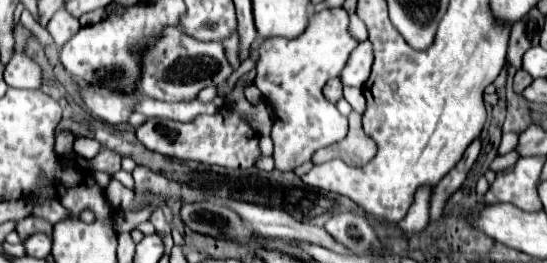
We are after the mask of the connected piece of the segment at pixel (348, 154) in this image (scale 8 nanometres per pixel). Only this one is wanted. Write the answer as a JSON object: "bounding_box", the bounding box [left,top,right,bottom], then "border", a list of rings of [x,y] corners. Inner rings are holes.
{"bounding_box":[313,112,377,166],"border":[[[351,112],[349,114],[349,134],[341,142],[335,142],[319,150],[313,156],[313,162],[323,164],[333,158],[341,158],[343,162],[351,166],[363,166],[375,156],[375,152],[377,152],[377,144],[369,136],[365,136],[361,128],[361,116],[357,112]]]}

